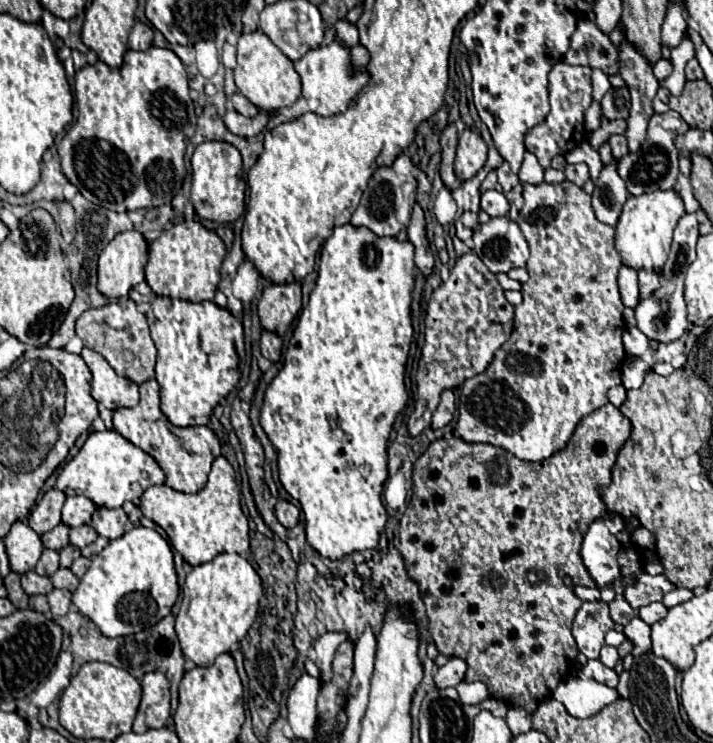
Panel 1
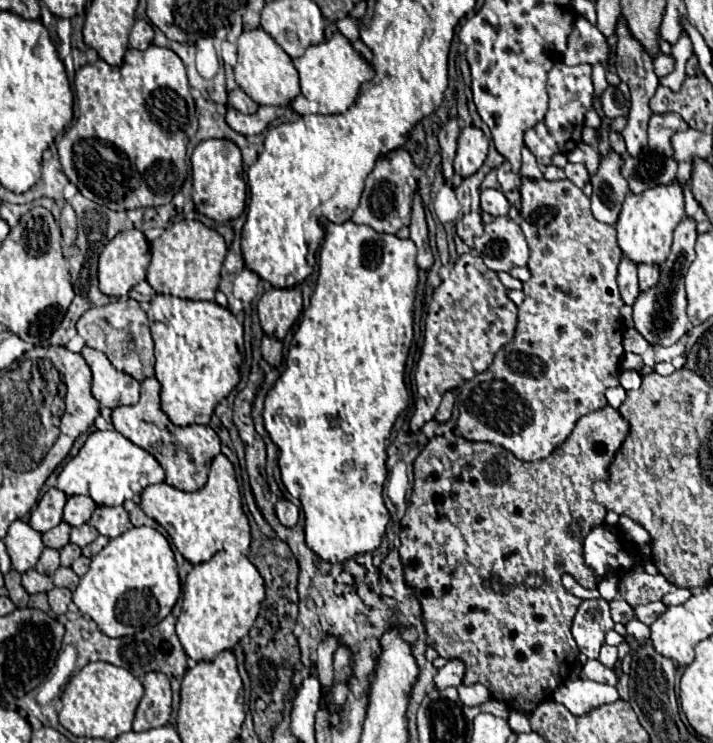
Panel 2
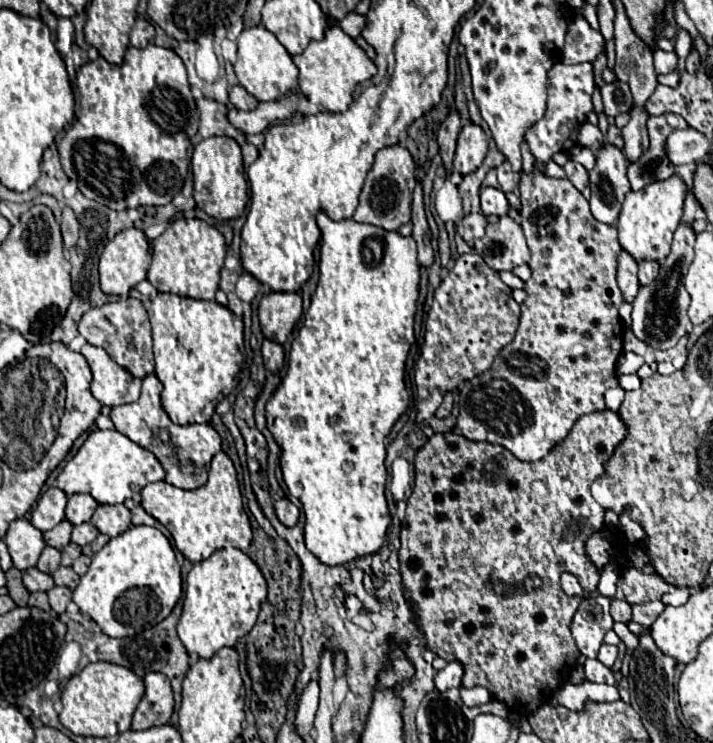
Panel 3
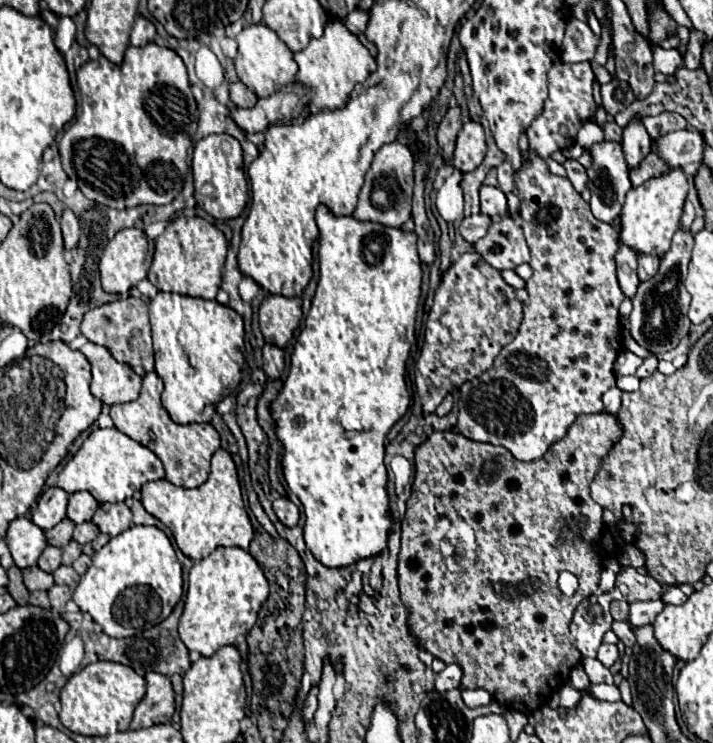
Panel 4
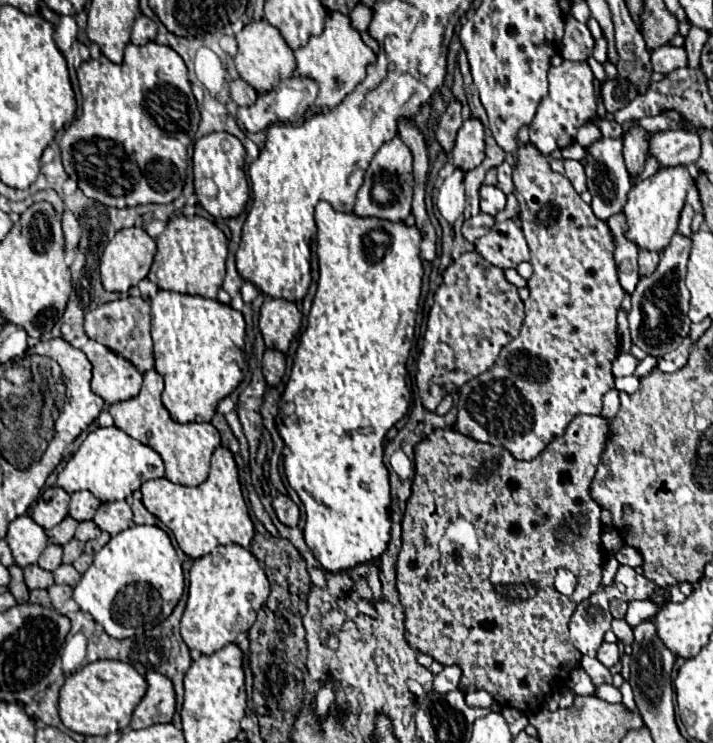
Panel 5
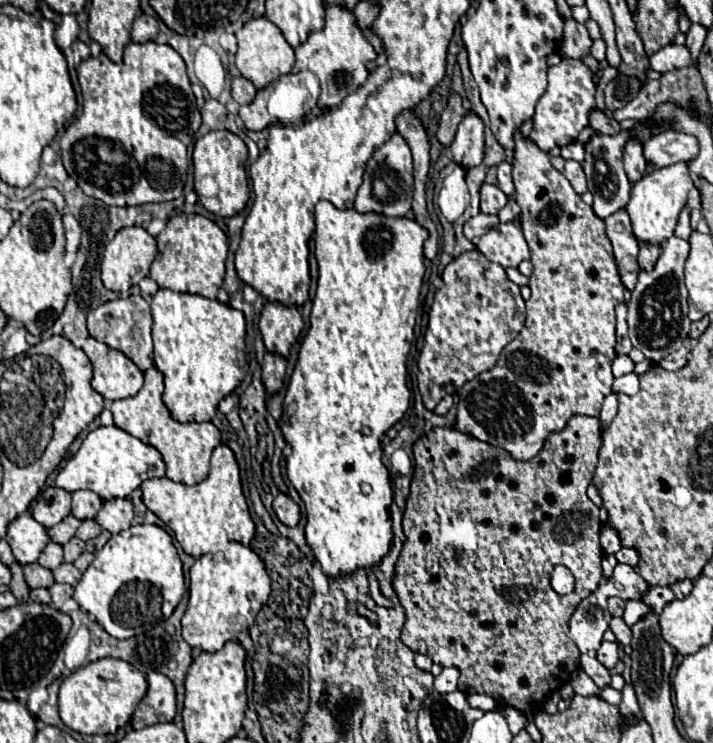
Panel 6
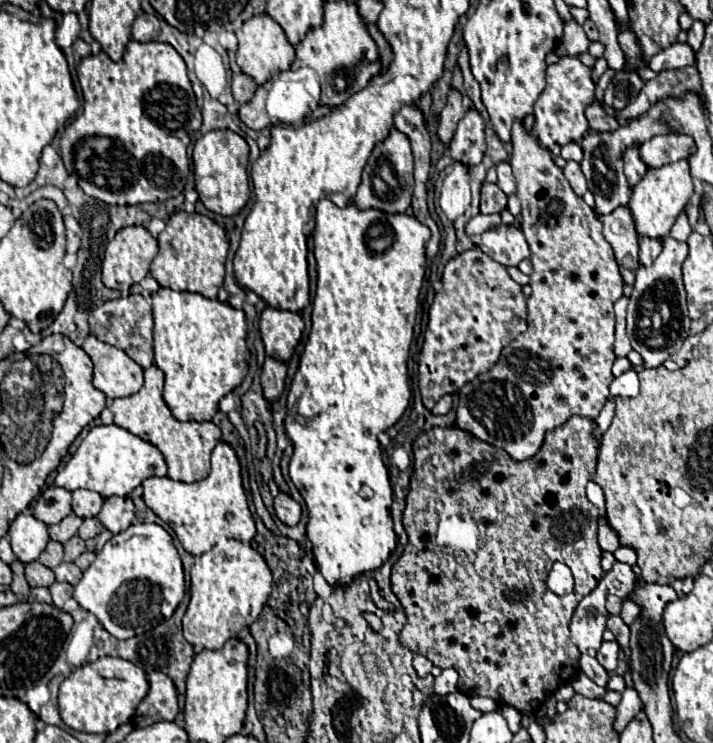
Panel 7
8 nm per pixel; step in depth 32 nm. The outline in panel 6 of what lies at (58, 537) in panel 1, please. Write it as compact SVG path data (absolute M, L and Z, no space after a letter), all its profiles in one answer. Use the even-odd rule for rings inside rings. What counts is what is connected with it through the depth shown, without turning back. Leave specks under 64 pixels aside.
M66 516L60 524L56 524L56 526L52 526L48 530L48 536L56 544L66 544L74 536L74 532L76 532L78 526L80 526L80 520L76 520L74 516Z

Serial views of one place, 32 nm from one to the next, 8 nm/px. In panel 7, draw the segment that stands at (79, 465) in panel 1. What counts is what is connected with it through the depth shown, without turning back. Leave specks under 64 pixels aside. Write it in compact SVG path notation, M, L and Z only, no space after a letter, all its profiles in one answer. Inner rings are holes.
M110 424L110 426L96 426L88 432L76 454L56 474L54 484L70 492L78 488L88 488L104 498L110 498L110 496L128 496L146 478L164 474L166 474L166 462L156 446L144 442L142 438L130 434L128 430L116 424Z

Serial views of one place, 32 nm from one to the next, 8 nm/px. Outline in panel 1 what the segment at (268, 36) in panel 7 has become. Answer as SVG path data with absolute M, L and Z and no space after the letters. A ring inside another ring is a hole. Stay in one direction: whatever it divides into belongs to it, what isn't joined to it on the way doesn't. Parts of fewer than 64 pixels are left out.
M260 32L242 34L238 40L238 66L234 68L234 80L238 92L246 96L258 110L278 112L298 102L302 96L300 76L294 70L294 64L270 42L268 36Z

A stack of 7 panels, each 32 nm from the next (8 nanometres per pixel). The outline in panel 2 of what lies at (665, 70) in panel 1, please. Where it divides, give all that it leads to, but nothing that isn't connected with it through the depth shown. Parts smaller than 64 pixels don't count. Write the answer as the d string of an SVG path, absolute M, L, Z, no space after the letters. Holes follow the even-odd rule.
M662 54L656 56L656 60L654 60L654 72L656 72L658 78L668 76L668 74L672 72L672 68L670 68L670 58L664 58Z

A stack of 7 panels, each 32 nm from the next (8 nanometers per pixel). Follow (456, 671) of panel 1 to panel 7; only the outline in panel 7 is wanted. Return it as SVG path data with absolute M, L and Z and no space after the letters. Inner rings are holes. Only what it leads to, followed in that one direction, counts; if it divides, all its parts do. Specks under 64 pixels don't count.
M446 668L434 680L434 692L440 694L440 696L450 694L450 692L456 692L456 682L458 682L458 672L454 668Z

